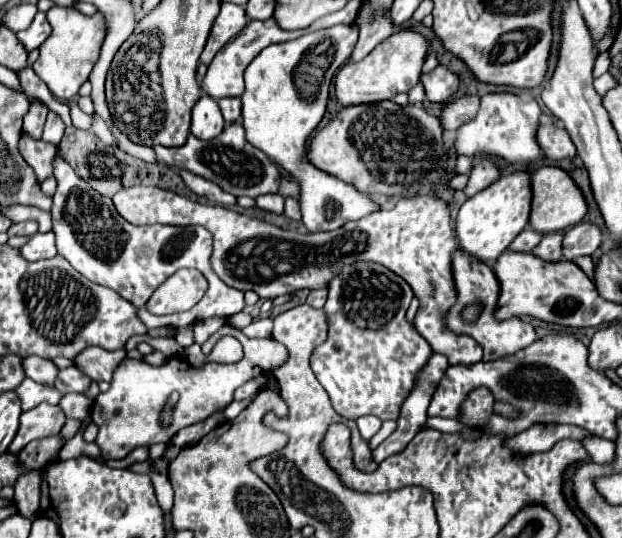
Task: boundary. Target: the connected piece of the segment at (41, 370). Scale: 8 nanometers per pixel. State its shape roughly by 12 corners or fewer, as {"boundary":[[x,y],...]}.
{"boundary":[[40,357],[22,361],[26,377],[54,385],[58,367]]}

